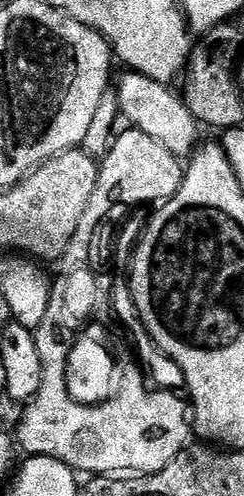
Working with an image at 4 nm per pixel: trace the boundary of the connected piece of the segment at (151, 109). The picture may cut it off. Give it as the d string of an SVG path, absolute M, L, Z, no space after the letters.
M129 71L126 74L121 81L121 86L116 86L115 89L120 112L125 113L127 119L131 119L134 129L143 131L159 143L163 143L163 147L167 147L167 151L171 151L174 157L188 158L199 145L199 140L197 141L199 122L185 105L184 100L178 94L176 97L169 90L172 88L168 84L152 81L150 77L145 77L141 73Z

